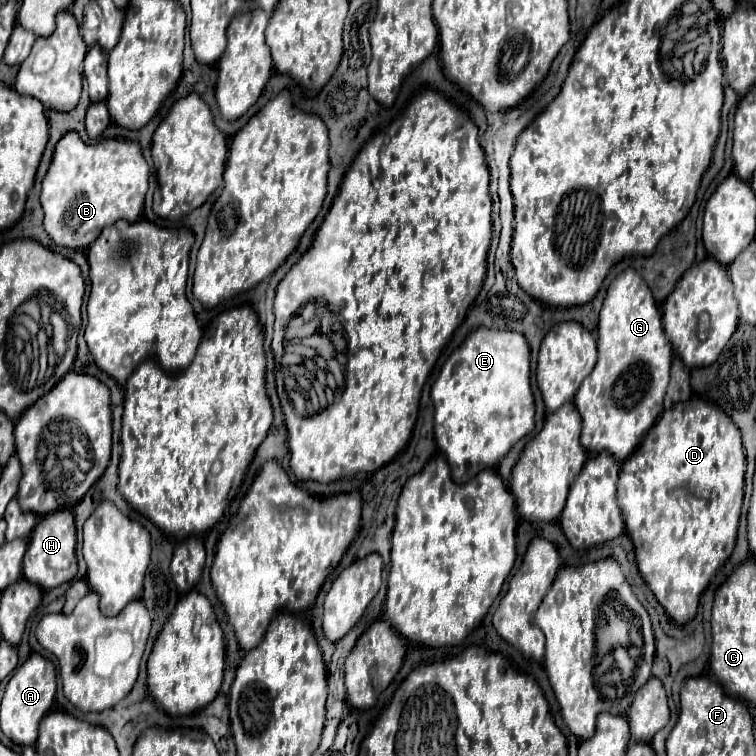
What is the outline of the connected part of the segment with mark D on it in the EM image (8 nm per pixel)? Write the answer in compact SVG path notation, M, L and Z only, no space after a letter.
M689 399L663 411L641 445L621 463L617 505L635 547L639 573L667 615L679 625L695 617L703 589L735 547L743 505L743 475L745 453L739 429L719 405L705 399Z

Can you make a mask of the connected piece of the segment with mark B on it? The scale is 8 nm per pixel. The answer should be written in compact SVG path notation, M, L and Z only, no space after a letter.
M69 131L55 145L53 161L41 183L41 205L45 213L47 235L61 247L87 249L99 237L99 233L105 227L113 225L117 219L127 219L133 223L141 217L147 193L147 179L149 179L149 167L143 157L143 149L137 141L103 139L95 145L89 145L79 137L77 131Z

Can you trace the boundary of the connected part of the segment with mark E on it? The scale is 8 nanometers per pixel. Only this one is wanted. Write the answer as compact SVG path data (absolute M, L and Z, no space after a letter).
M479 327L471 331L465 341L451 353L431 389L431 399L435 405L435 439L441 451L447 455L455 483L467 483L483 467L497 467L505 453L521 437L533 431L535 403L529 379L529 345L527 339L515 331L495 331Z

